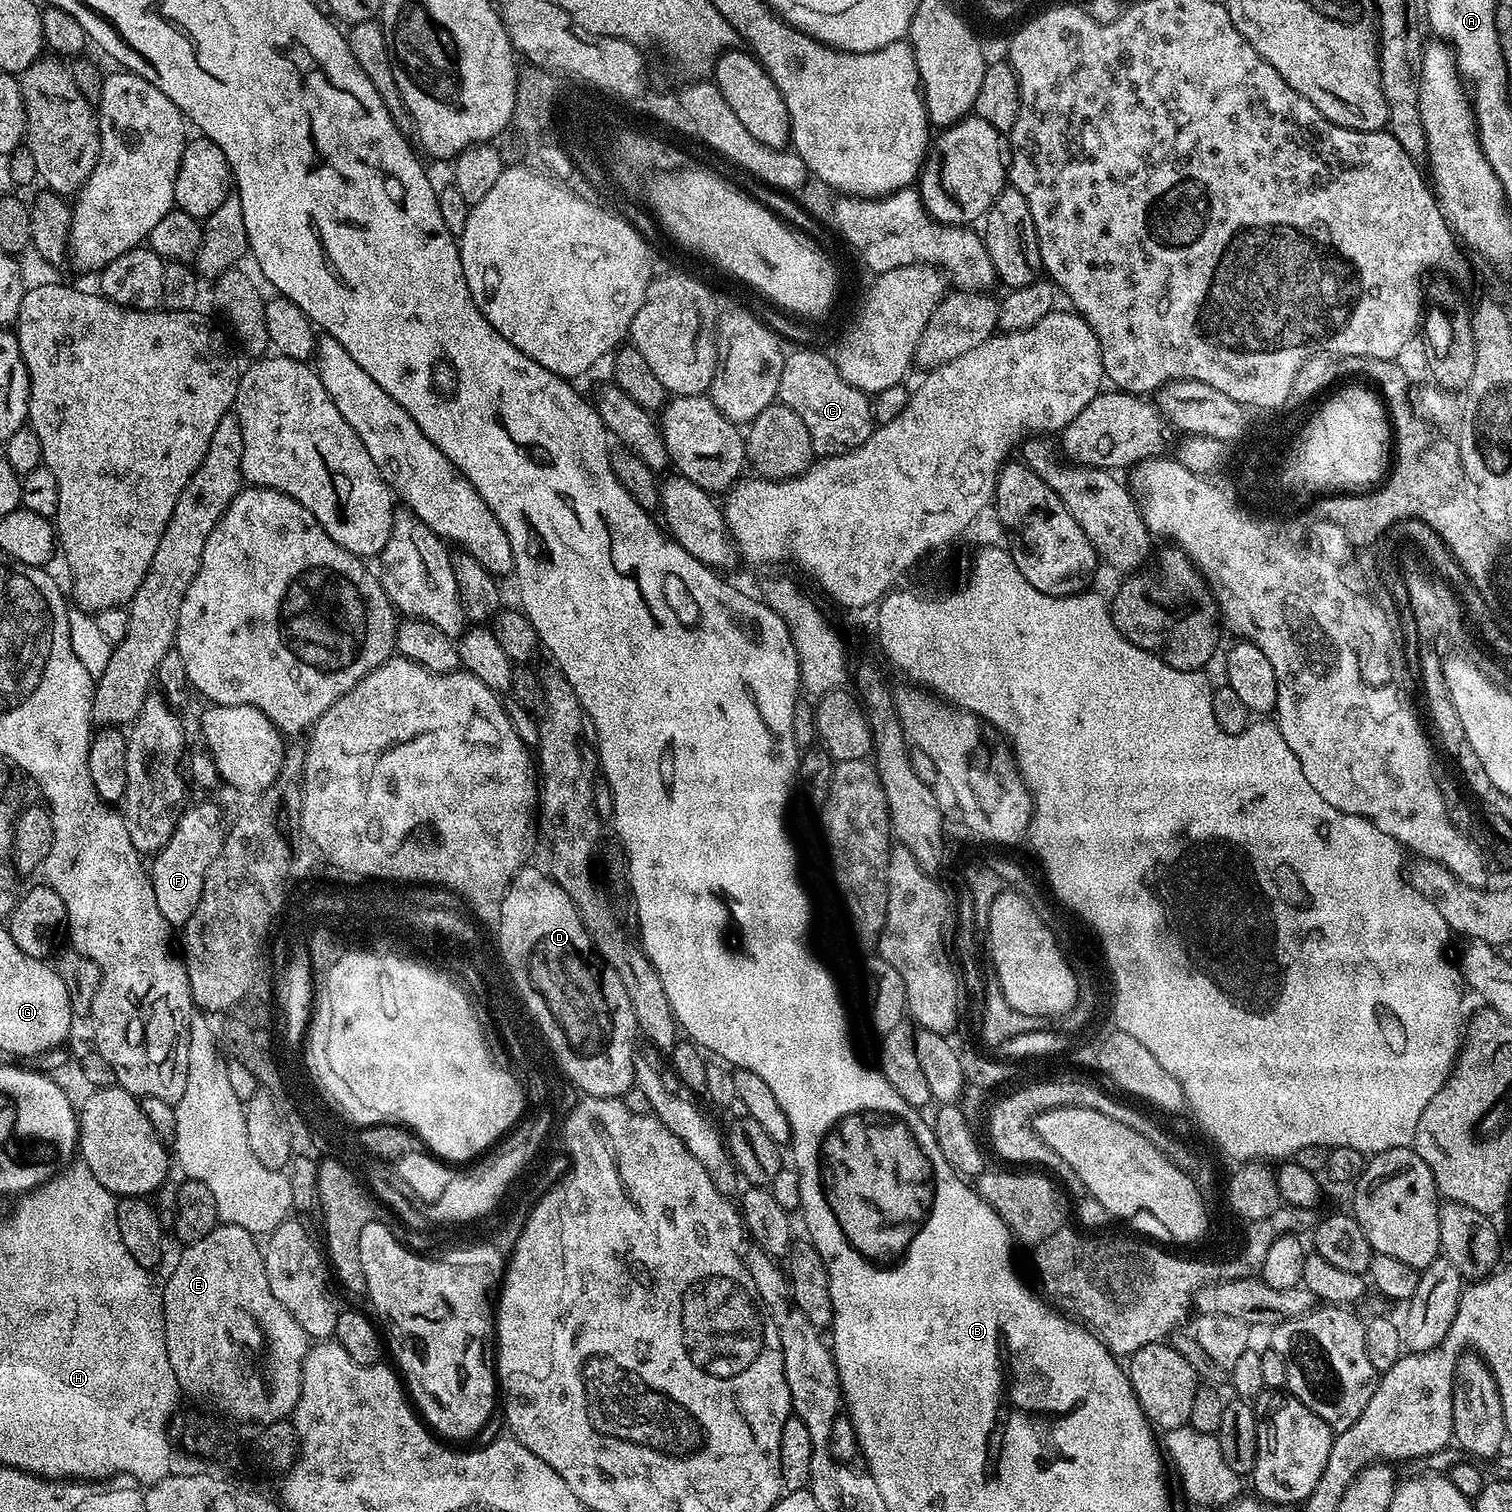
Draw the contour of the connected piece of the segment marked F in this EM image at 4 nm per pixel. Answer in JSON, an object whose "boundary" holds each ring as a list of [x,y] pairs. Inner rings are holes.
{"boundary":[[[198,802],[193,808],[185,807],[179,813],[170,842],[166,842],[166,846],[155,853],[153,860],[156,861],[150,864],[154,898],[158,901],[158,910],[162,910],[162,918],[166,918],[170,926],[182,926],[190,914],[194,914],[202,898],[202,886],[210,870],[210,862],[218,858],[216,850],[219,844],[219,816],[215,808],[208,807],[205,802]]]}

